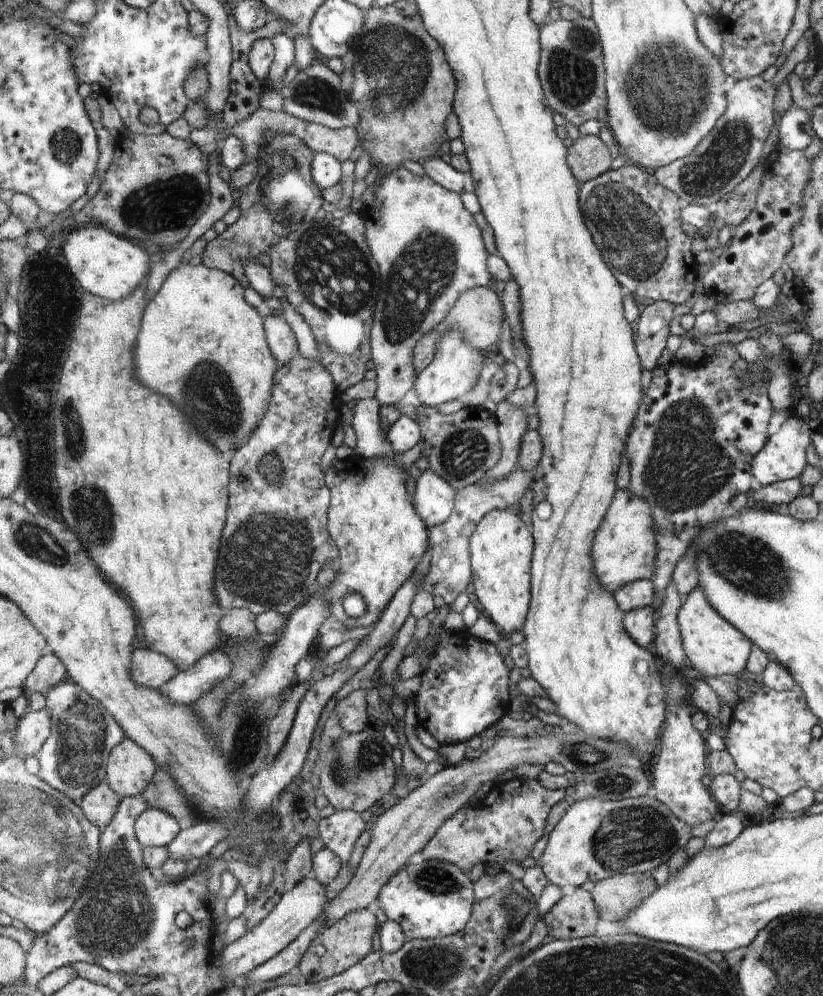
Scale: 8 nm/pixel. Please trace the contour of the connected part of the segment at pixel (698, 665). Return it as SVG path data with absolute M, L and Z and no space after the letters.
M694 588L687 595L678 612L677 622L687 665L692 673L705 679L737 675L746 668L748 654L752 652L751 641L712 608L702 588Z

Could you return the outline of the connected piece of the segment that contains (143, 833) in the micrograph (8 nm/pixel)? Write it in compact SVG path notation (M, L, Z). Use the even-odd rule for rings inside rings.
M153 807L140 816L136 830L144 847L168 847L183 832L178 818Z

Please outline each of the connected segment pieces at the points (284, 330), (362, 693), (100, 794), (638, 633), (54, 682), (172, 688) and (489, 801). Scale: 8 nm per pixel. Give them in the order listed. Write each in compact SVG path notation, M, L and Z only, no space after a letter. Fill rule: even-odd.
M276 314L265 316L264 325L266 326L268 345L276 361L279 362L278 368L284 367L284 364L287 364L299 354L295 334L284 318Z
M360 688L348 694L338 702L334 708L336 716L340 718L342 730L348 734L357 734L366 726L368 712L366 712L366 692L368 689Z
M109 783L100 784L80 803L88 819L100 829L106 830L118 815L122 798Z
M655 605L628 612L623 619L623 628L628 636L642 648L646 648L655 638L655 622L657 610Z
M49 651L44 659L40 660L36 671L28 678L24 689L27 693L42 693L47 698L68 675L67 665L55 653Z
M222 650L210 652L194 667L176 674L160 692L176 704L184 706L196 703L200 698L210 694L218 684L226 682L234 674L234 662Z
M515 777L495 784L475 806L460 808L426 844L419 858L442 860L470 872L476 864L498 864L503 870L506 860L521 863L544 832L550 808L564 798L564 789L548 789L538 780Z

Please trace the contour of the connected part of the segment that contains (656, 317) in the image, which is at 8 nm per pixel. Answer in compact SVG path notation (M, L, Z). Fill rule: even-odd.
M655 301L639 314L636 322L636 354L644 370L654 370L662 351L667 348L674 309L675 305L670 302Z

